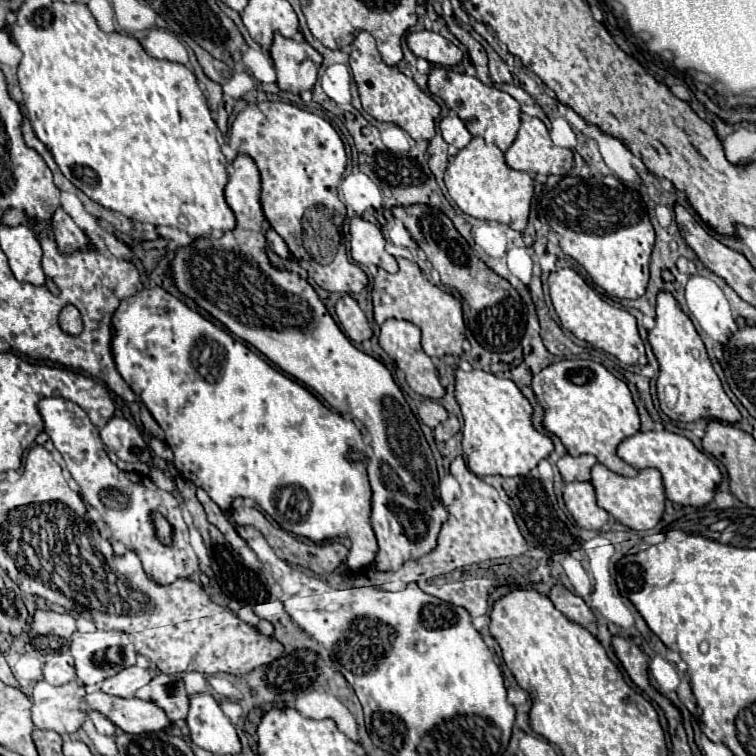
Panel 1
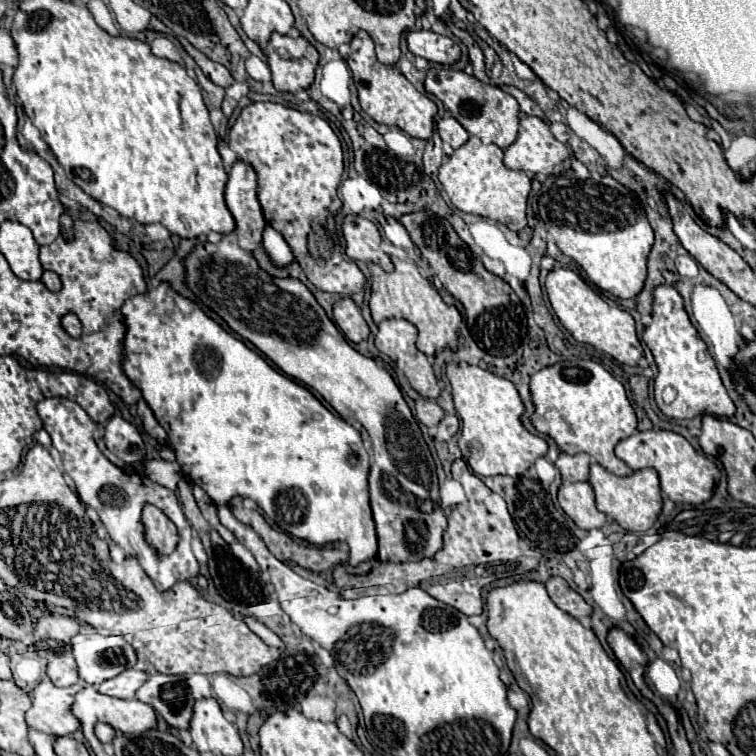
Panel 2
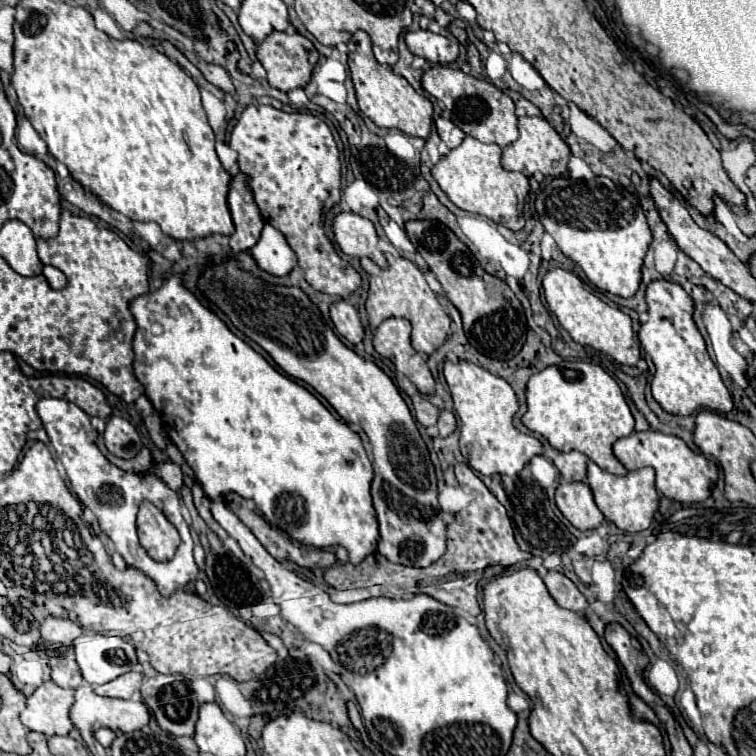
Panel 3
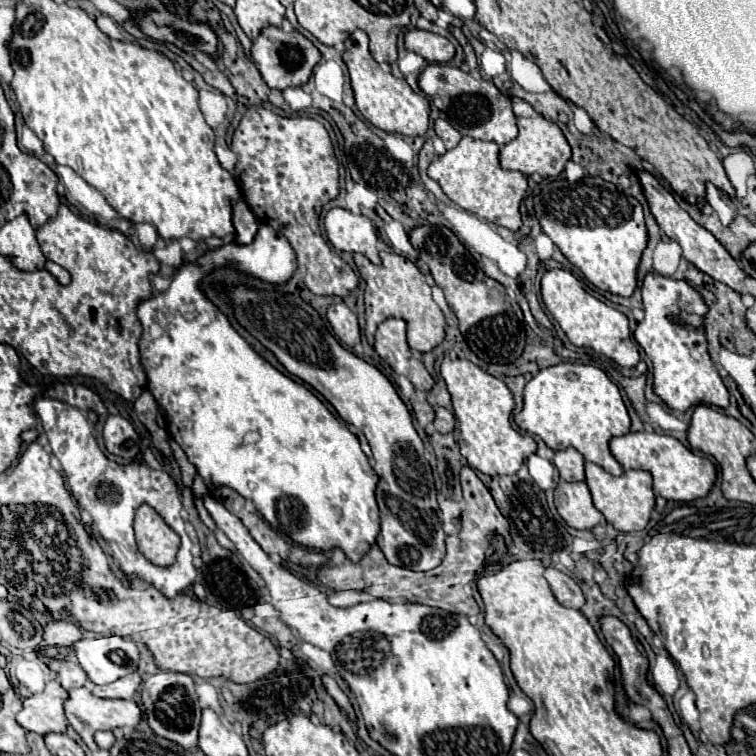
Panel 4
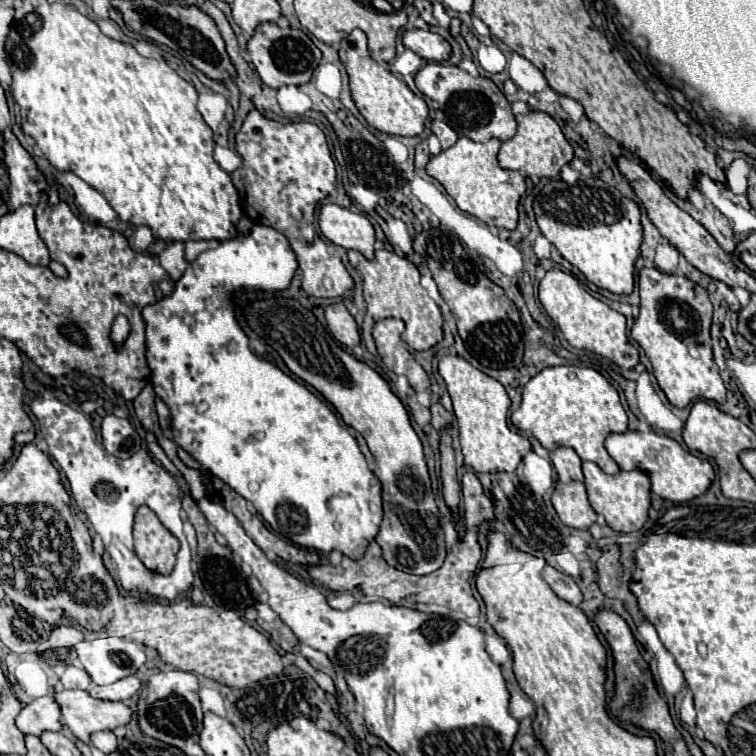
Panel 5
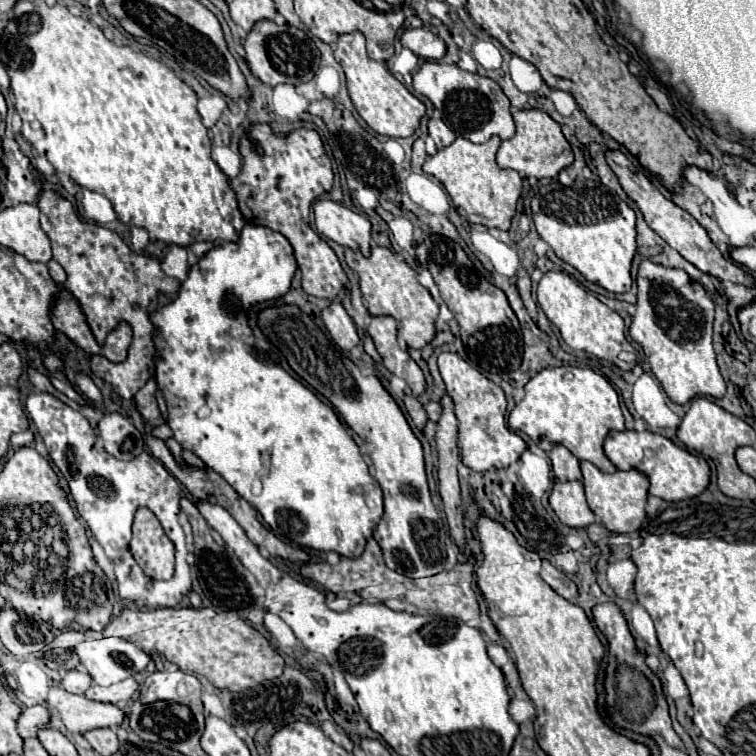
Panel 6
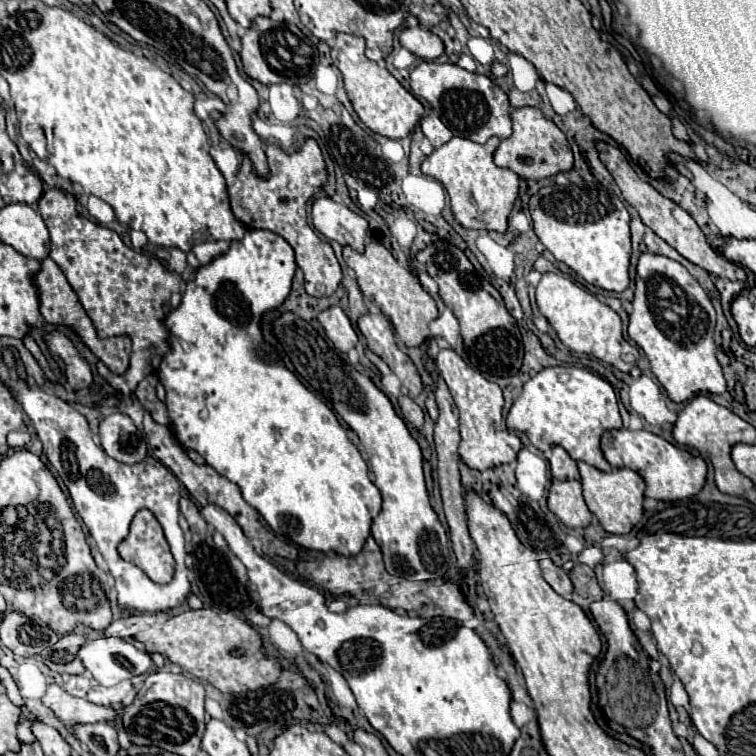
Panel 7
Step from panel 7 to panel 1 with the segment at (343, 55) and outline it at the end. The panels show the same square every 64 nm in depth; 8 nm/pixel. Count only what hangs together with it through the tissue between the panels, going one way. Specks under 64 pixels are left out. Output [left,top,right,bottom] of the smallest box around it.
[350,32,440,142]

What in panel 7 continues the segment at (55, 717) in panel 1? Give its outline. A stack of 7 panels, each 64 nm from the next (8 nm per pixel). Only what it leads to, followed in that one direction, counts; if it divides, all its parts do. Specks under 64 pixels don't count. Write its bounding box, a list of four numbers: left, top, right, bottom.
[16,720,34,744]

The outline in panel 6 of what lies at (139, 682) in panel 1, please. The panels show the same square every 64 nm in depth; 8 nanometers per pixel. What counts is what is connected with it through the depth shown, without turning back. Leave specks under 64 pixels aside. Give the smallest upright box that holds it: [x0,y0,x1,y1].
[86,678,138,704]

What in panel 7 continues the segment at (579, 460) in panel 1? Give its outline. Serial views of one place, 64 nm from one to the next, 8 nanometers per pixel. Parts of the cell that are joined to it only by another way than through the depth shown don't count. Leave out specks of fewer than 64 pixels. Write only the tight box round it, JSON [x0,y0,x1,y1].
[550,446,578,480]

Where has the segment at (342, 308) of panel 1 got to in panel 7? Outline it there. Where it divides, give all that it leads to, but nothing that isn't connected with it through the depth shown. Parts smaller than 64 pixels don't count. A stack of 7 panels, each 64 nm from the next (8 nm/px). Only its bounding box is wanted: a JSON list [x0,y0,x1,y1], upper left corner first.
[318,306,358,352]

